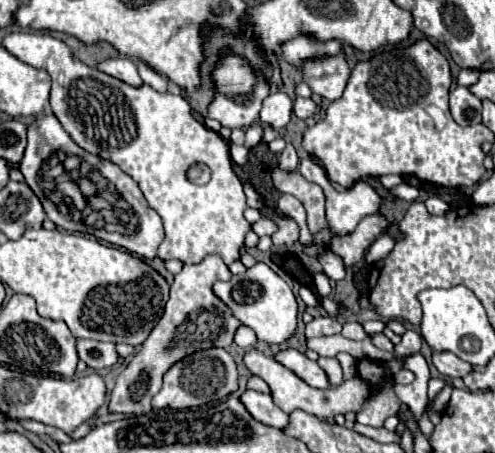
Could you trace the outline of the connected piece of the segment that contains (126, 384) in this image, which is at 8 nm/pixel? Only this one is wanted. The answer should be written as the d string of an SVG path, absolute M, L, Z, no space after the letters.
M207 256L201 264L183 266L171 284L171 298L157 326L151 330L139 352L131 358L127 368L119 374L109 398L111 414L149 414L151 398L159 392L163 374L185 356L207 348L229 348L235 330L243 326L233 312L213 294L217 280L231 280L227 264L219 256Z

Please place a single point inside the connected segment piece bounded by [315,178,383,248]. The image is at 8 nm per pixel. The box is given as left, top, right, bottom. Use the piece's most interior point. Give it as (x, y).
(345, 207)

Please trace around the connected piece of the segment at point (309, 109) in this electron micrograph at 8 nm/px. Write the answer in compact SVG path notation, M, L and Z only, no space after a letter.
M295 98L295 102L293 102L293 114L301 120L313 116L315 110L317 110L317 106L311 98Z

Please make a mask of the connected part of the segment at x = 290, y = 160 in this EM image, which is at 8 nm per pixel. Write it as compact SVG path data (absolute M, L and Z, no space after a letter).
M287 144L285 146L285 150L279 156L279 164L281 164L281 168L293 168L293 170L297 170L299 158L297 158L297 152L295 152L293 144Z

